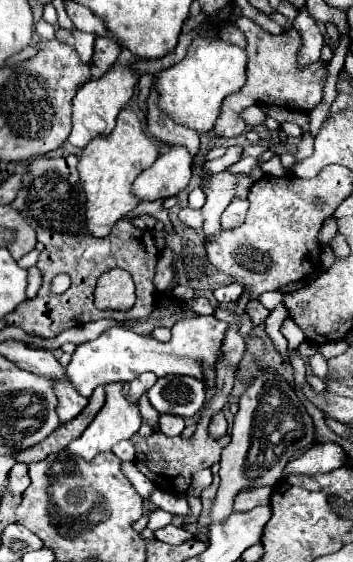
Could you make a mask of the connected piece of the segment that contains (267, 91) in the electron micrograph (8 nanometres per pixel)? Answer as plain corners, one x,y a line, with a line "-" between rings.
238,18
232,22
236,28
244,30
244,36
248,40
246,52
248,52
248,66
246,66
246,84
242,86
240,92
230,94
224,102
222,102
222,110
220,116
214,124
214,132
222,138
234,138
238,134
244,132
246,124
240,118
240,112
246,110
248,106
282,106
282,108
290,108
290,110
312,110
316,104
320,104
320,92
324,88
326,76
328,76
328,66
324,62
316,62
310,68
300,68
298,66
298,42
290,36
290,32
294,32
294,28
290,28
288,32
280,34
280,36
272,36
266,34
264,28
260,28
258,24
246,20
246,18

